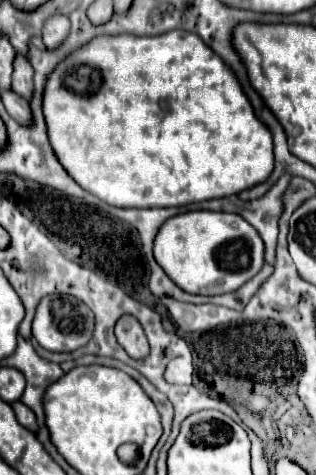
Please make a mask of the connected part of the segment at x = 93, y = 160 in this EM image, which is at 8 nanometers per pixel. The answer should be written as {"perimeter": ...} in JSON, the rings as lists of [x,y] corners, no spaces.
{"perimeter":[[[186,30],[162,36],[96,36],[50,72],[42,112],[58,162],[84,190],[116,208],[166,208],[232,196],[266,180],[274,168],[272,136],[254,116],[236,76]]]}

